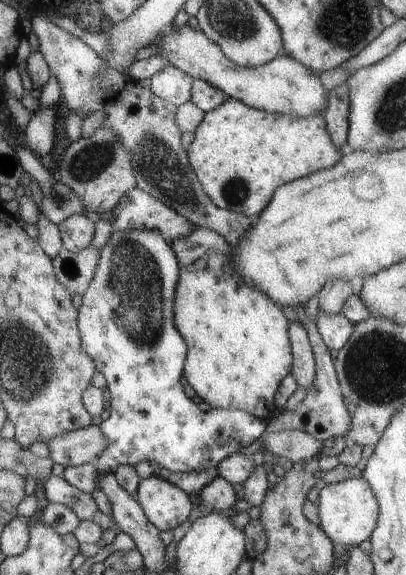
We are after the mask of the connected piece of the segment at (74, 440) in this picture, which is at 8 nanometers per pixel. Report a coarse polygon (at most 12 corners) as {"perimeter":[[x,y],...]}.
{"perimeter":[[98,425],[47,442],[64,467],[94,462],[108,448]]}

